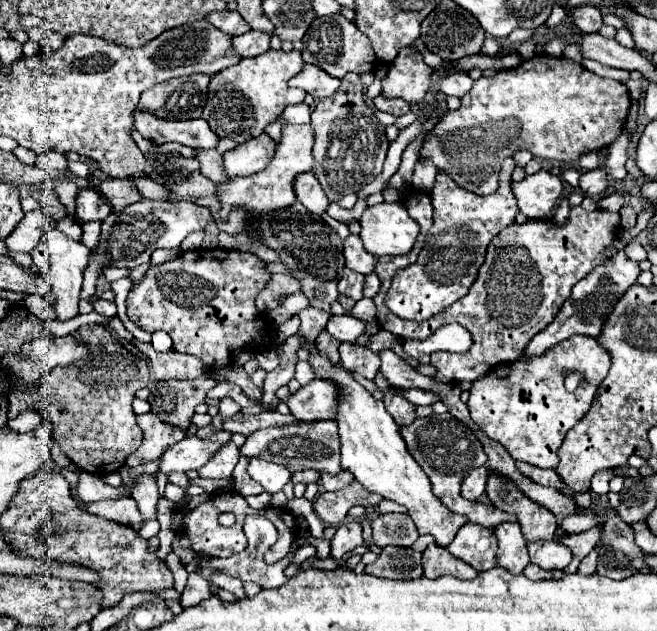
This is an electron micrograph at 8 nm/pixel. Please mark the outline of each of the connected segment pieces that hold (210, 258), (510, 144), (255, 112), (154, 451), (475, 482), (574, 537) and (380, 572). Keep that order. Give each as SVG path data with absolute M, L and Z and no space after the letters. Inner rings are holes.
M190 250L182 252L176 260L164 262L158 266L150 266L144 278L138 284L132 284L126 308L128 318L146 332L164 330L172 342L174 350L182 354L194 354L204 360L208 368L222 368L230 362L230 356L240 346L252 346L256 338L260 338L262 330L266 330L266 322L258 314L254 306L256 294L266 286L270 272L264 270L264 262L250 252L238 250Z
M540 54L524 60L516 68L476 80L472 90L462 98L462 106L458 110L448 110L428 134L420 156L432 158L436 168L448 172L448 176L464 190L478 196L488 196L498 188L498 172L506 156L512 156L516 150L530 150L536 158L576 164L582 154L602 150L622 134L628 110L630 96L624 84L610 78L600 78L572 60Z
M268 50L254 58L242 58L238 64L212 76L208 86L208 102L204 106L204 118L212 132L220 138L232 138L236 142L248 142L260 136L268 124L280 118L288 104L300 104L304 100L304 90L288 86L288 80L294 78L302 66L302 56L296 50Z
M152 412L138 416L138 426L144 432L144 440L142 440L142 446L134 454L128 456L126 466L130 466L130 468L140 466L142 462L148 462L148 460L158 460L160 454L164 452L164 448L174 446L176 442L180 442L186 436L186 430L164 424Z
M484 468L472 470L472 472L464 478L460 494L462 494L464 498L468 498L468 500L478 500L478 498L484 494L486 480L488 480L488 472L486 472Z
M598 526L598 528L592 528L592 530L588 530L588 532L572 534L561 540L564 546L568 546L568 548L572 550L572 562L564 568L564 574L576 572L580 560L582 560L588 552L592 552L592 548L594 548L596 542L600 540L600 536L602 536L602 528Z
M386 546L374 564L366 566L366 574L392 580L414 580L422 576L422 554L412 548Z

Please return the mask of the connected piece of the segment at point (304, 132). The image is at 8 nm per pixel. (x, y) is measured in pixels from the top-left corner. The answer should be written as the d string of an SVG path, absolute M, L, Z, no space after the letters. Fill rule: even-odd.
M286 124L282 128L282 140L276 148L276 156L262 172L244 178L230 178L232 182L218 186L218 196L222 202L222 218L226 218L230 208L234 206L244 206L254 214L266 214L270 210L278 210L294 204L296 196L292 192L292 182L300 172L312 170L312 146L314 146L314 134L310 124L302 124L302 126Z

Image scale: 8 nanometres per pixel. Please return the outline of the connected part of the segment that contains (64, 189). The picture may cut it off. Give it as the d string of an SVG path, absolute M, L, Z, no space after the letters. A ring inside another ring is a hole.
M60 182L60 184L56 184L56 192L58 192L58 196L60 196L60 202L66 206L66 212L72 216L72 218L76 218L76 184L74 182Z

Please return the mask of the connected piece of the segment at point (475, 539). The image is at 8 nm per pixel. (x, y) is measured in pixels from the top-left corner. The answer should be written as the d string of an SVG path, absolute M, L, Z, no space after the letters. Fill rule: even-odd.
M468 522L460 528L460 532L446 550L476 568L478 572L484 572L496 566L496 544L498 540L492 530Z

